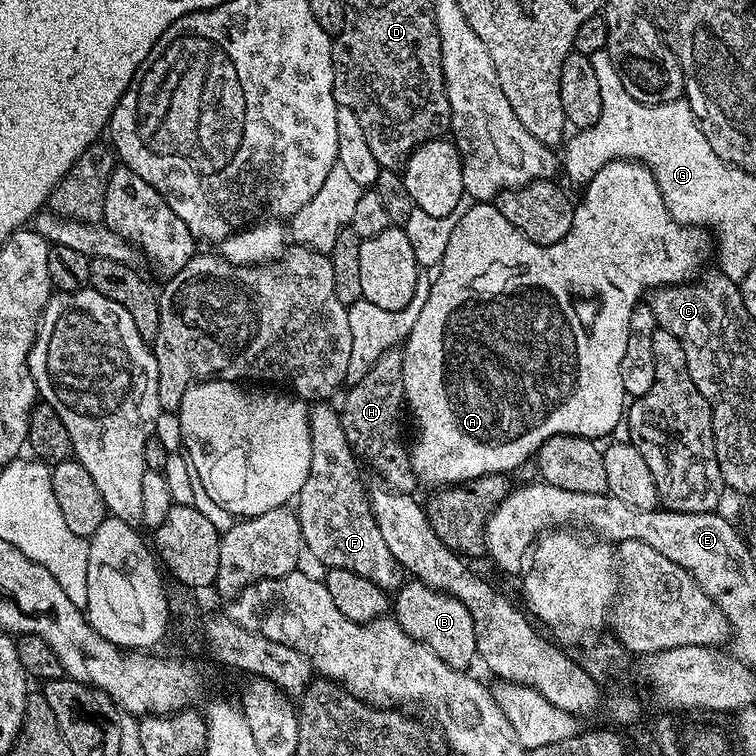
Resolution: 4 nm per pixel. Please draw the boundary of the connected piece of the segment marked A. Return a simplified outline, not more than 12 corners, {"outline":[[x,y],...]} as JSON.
{"outline":[[638,160],[530,242],[460,212],[402,345],[413,470],[611,437],[646,294],[701,275]]}

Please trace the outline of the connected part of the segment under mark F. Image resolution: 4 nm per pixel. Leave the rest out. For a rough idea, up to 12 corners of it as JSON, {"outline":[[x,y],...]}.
{"outline":[[326,402],[309,407],[310,474],[296,500],[323,567],[402,584]]}

